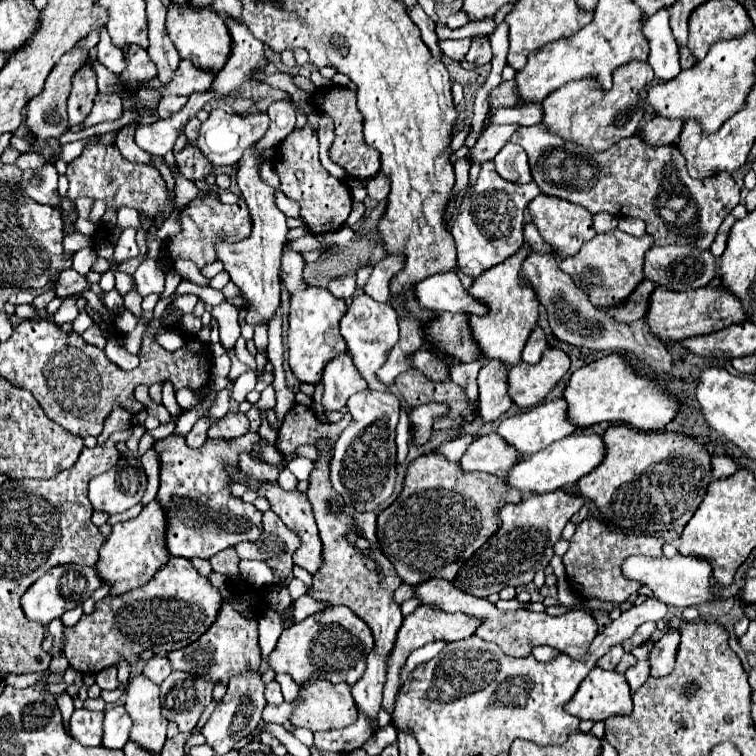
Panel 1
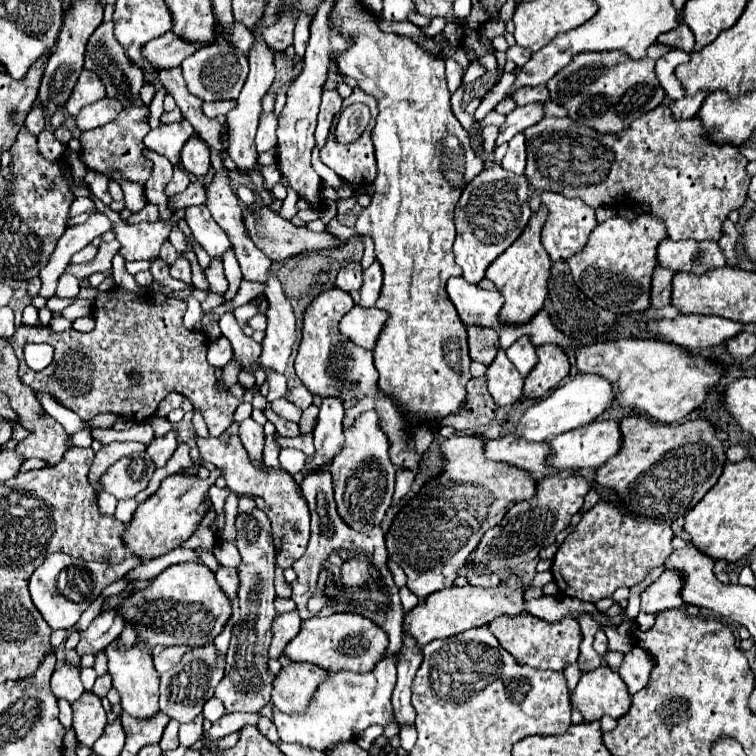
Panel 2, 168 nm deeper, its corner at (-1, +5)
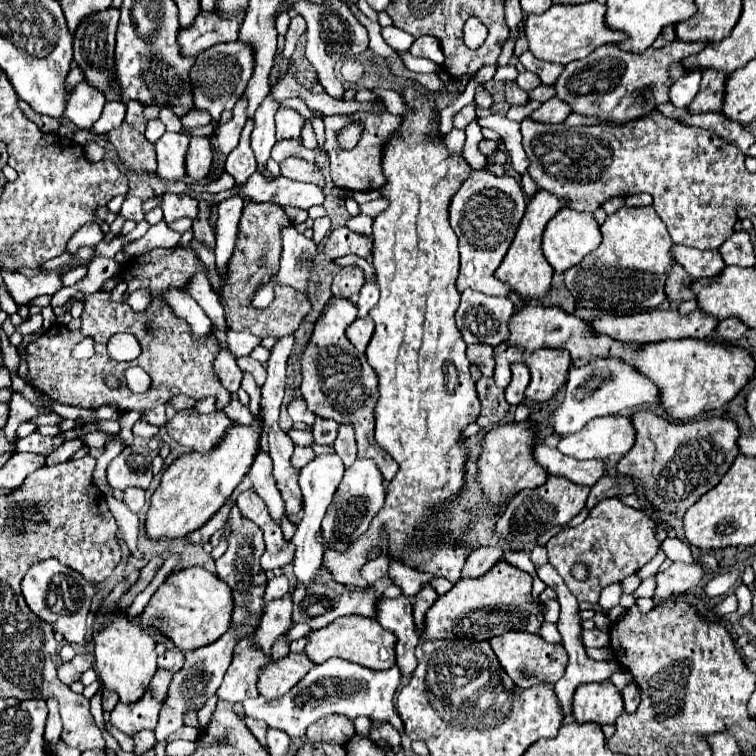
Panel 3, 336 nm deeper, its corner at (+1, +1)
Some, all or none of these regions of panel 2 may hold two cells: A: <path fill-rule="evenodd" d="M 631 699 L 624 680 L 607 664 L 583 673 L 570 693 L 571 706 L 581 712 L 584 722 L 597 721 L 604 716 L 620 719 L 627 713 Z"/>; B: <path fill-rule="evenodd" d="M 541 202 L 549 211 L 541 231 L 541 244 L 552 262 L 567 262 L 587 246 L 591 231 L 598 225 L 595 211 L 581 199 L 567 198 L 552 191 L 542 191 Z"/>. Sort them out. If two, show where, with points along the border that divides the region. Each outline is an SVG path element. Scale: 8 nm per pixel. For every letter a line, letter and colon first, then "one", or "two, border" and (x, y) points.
A: one
B: one

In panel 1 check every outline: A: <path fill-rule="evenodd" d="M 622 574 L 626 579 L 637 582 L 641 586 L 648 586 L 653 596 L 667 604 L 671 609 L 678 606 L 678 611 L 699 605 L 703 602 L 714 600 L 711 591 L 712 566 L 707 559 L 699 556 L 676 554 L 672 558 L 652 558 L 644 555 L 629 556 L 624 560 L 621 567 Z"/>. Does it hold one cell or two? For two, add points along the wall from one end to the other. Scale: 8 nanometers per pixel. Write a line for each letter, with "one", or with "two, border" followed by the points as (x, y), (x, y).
A: one

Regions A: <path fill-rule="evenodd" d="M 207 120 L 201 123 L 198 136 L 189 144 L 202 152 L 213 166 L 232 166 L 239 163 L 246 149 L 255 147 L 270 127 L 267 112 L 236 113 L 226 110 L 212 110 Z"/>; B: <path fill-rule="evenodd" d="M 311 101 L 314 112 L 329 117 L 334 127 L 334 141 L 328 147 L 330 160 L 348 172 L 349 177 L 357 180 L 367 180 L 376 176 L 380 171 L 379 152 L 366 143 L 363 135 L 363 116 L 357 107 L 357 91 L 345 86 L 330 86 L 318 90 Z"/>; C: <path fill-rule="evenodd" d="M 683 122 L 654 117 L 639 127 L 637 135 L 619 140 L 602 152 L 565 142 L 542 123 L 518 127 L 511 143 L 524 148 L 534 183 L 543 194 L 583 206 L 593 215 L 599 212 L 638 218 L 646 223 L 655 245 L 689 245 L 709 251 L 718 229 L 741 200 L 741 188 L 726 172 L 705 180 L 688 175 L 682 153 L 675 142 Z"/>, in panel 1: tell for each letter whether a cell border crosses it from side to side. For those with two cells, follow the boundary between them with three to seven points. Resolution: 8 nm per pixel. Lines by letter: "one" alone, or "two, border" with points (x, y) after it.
A: one
B: one
C: two, border (636, 135), (655, 146), (674, 144)

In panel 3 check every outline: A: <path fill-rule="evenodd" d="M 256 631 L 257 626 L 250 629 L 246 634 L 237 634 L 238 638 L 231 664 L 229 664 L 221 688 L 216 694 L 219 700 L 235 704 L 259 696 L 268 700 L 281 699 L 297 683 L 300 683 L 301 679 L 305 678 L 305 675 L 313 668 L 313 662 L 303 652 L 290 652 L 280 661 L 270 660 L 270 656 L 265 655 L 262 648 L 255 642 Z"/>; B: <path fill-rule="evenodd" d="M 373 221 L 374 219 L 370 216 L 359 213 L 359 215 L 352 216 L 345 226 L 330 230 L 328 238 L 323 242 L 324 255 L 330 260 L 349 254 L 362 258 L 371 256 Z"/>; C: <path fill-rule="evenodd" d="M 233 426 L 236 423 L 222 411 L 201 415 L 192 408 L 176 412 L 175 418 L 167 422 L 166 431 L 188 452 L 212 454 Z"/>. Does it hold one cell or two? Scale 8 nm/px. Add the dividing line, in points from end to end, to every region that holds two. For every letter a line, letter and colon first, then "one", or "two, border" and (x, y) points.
A: two, border (270, 660), (258, 674), (256, 686), (260, 695)
B: two, border (345, 226), (359, 234), (371, 236)
C: one

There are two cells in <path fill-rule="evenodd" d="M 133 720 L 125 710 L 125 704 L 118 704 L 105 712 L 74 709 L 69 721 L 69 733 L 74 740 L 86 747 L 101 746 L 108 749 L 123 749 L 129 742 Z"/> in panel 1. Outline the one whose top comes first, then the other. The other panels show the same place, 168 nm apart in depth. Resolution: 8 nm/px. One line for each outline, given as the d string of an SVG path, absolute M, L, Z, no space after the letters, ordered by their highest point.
M118 704L105 711L101 747L123 749L129 742L133 720L125 710L125 704Z
M74 709L69 721L69 733L74 740L86 747L101 746L105 712Z

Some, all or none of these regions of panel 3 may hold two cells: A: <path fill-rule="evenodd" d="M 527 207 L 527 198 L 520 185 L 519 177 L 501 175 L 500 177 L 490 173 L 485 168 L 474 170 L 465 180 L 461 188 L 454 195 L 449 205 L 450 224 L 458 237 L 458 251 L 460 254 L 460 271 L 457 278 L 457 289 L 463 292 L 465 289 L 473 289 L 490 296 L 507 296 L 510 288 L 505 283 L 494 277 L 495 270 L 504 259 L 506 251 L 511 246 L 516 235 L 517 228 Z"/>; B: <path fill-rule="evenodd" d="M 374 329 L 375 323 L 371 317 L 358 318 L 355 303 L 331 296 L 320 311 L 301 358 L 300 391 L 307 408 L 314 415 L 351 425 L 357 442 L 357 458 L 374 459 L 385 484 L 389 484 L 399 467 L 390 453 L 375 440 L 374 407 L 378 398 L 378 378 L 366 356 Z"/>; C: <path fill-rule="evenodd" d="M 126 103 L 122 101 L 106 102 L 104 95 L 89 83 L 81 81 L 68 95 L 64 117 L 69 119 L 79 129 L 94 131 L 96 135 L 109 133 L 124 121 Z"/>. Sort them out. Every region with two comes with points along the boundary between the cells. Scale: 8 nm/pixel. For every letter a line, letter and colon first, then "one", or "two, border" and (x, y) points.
A: one
B: two, border (357, 318), (346, 327), (345, 335), (360, 352), (365, 354)
C: two, border (106, 102), (100, 115), (91, 128)

